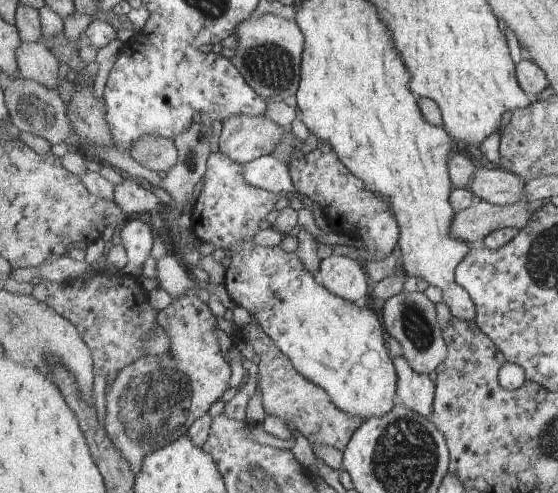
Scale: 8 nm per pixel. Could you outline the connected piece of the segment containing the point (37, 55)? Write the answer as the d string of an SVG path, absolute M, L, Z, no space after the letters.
M22 42L17 50L17 61L20 76L41 82L53 89L58 88L60 60L44 42Z

